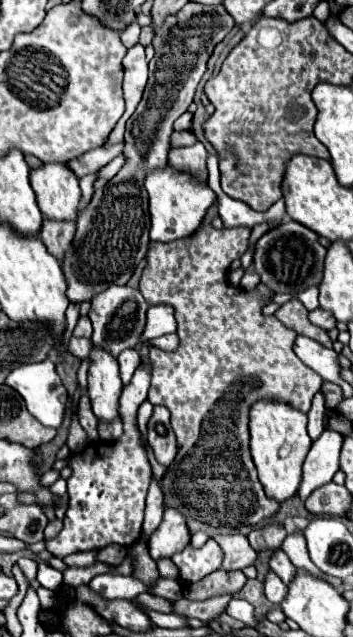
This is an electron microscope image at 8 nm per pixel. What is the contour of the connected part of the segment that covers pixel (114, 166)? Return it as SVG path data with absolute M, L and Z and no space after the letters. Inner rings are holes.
M118 155L114 161L110 161L102 171L100 171L100 175L102 175L102 179L112 179L118 171L120 171L120 167L126 163L126 157L124 155Z

